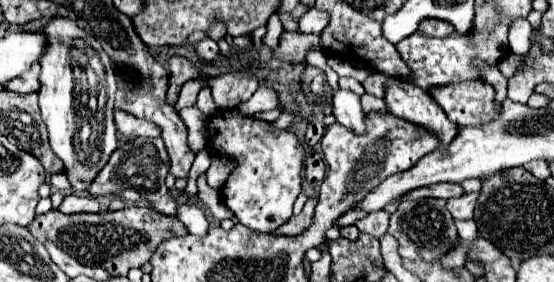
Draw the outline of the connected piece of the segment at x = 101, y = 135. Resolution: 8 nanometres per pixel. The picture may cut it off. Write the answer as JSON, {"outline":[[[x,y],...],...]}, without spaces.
{"outline":[[[52,19],[46,27],[44,27],[44,33],[48,33],[48,47],[44,51],[44,57],[40,59],[40,65],[42,65],[42,71],[40,71],[40,91],[38,91],[38,105],[40,105],[40,111],[42,111],[42,119],[48,127],[48,139],[50,139],[50,147],[52,151],[64,161],[64,171],[68,175],[68,181],[72,185],[72,191],[76,193],[86,193],[88,187],[92,185],[92,181],[98,177],[100,169],[108,163],[112,151],[116,149],[118,145],[118,133],[116,133],[116,127],[112,123],[112,111],[114,111],[114,93],[116,93],[116,79],[114,75],[110,75],[110,67],[108,67],[108,75],[98,83],[96,87],[96,115],[100,115],[100,119],[96,121],[96,127],[90,125],[80,125],[78,123],[78,113],[76,113],[76,77],[74,77],[74,61],[72,61],[72,49],[102,49],[100,43],[96,39],[92,39],[92,35],[88,35],[86,31],[80,31],[80,27],[76,27],[76,23],[72,23],[70,19]]]}

